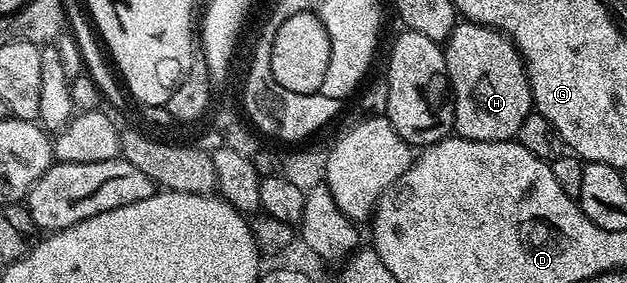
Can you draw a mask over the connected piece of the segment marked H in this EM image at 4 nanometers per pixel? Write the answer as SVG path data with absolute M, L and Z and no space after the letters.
M461 20L451 32L451 36L445 39L443 49L449 85L453 87L453 129L456 137L476 142L508 142L516 139L519 128L523 128L523 120L527 120L534 105L531 84L525 71L525 60L513 47L513 41L506 34L492 30L490 26Z

